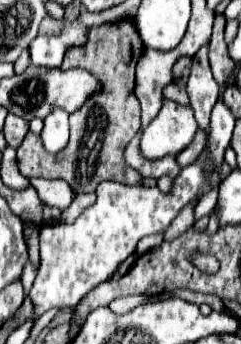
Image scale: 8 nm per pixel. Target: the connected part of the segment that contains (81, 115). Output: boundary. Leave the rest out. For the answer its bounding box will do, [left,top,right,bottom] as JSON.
[18,19,144,193]

